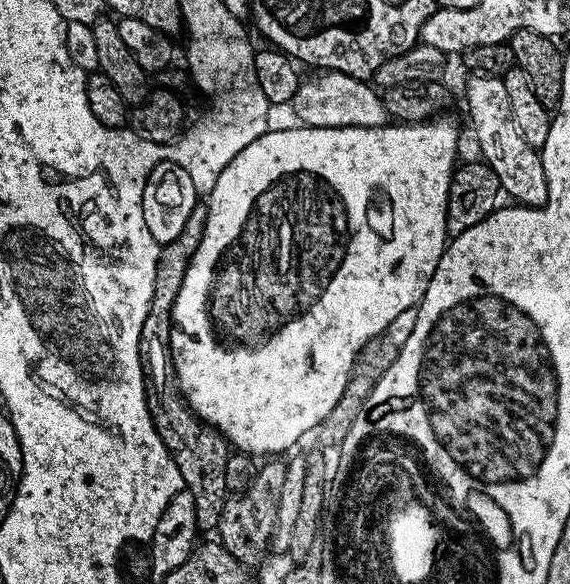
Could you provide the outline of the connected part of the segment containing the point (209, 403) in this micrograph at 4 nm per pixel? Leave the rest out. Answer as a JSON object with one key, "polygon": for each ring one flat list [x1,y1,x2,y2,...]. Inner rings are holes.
{"polygon":[[438,116,433,120,423,120,421,122,387,124,385,126,377,126,376,128,360,128,359,126,310,127,304,125,292,131,267,130,264,136,252,140,252,144,248,144,248,148,244,148,244,152,240,152,240,156,236,156,236,160,232,160,232,164,228,164,228,168,224,168,224,172,220,172,220,180,216,180,212,192,208,195,204,236,200,240,200,246,194,250,192,260,188,264,188,272,184,272,184,282,180,284,180,292,176,292,176,300,172,304,172,312,170,313,170,360,174,376,178,380,178,389,181,397,188,403,190,409,198,415,201,421,206,422,209,426,215,426,225,436,226,441,230,443,235,451,251,456,259,456,258,454,282,456,282,453,289,446,296,445,309,430,310,433,317,431,318,426,324,420,324,416,328,416,328,412,332,412,332,408,336,408,340,396,344,396,344,388,348,384,348,376,352,372,356,356,362,351,364,344,368,344,368,340,380,336,380,332,384,332,384,328,388,328,388,324,392,324,392,320,396,320,396,316,400,316,400,312,404,312,404,308,412,308,422,301,424,292,436,272,436,264,440,264,442,253,446,251,448,245,446,205,448,204,448,188,456,169,454,157,457,154,458,130,446,119,446,116]]}

